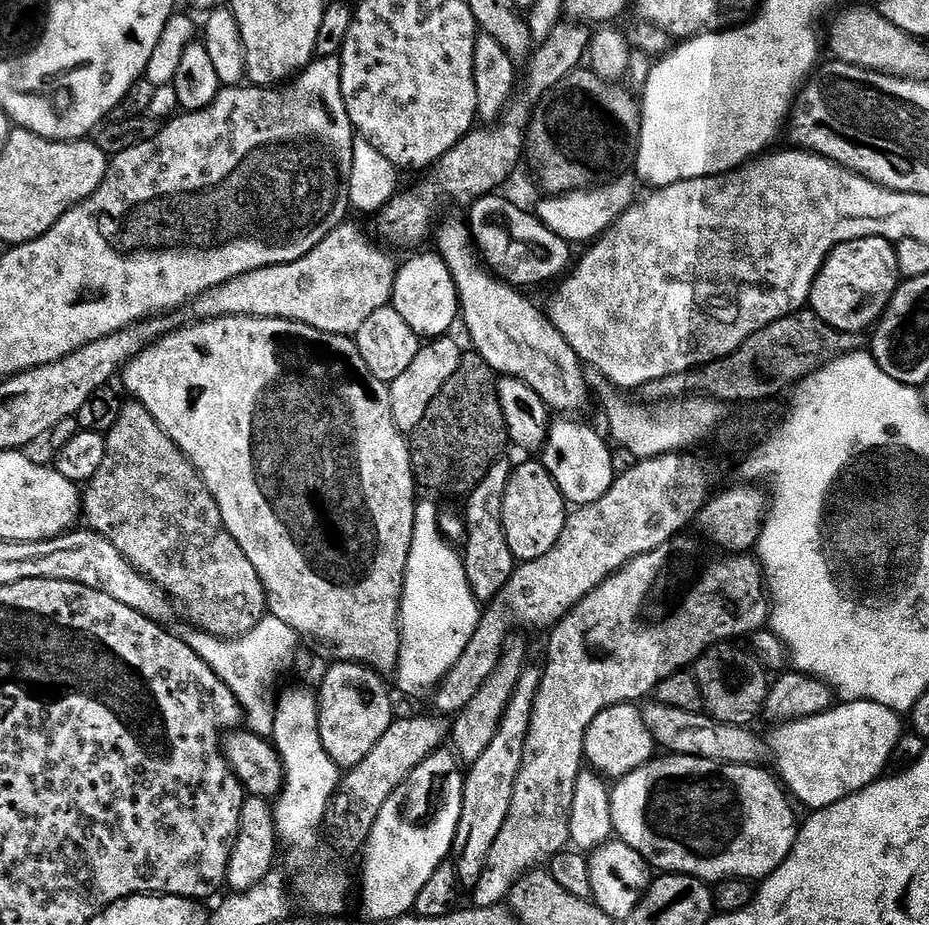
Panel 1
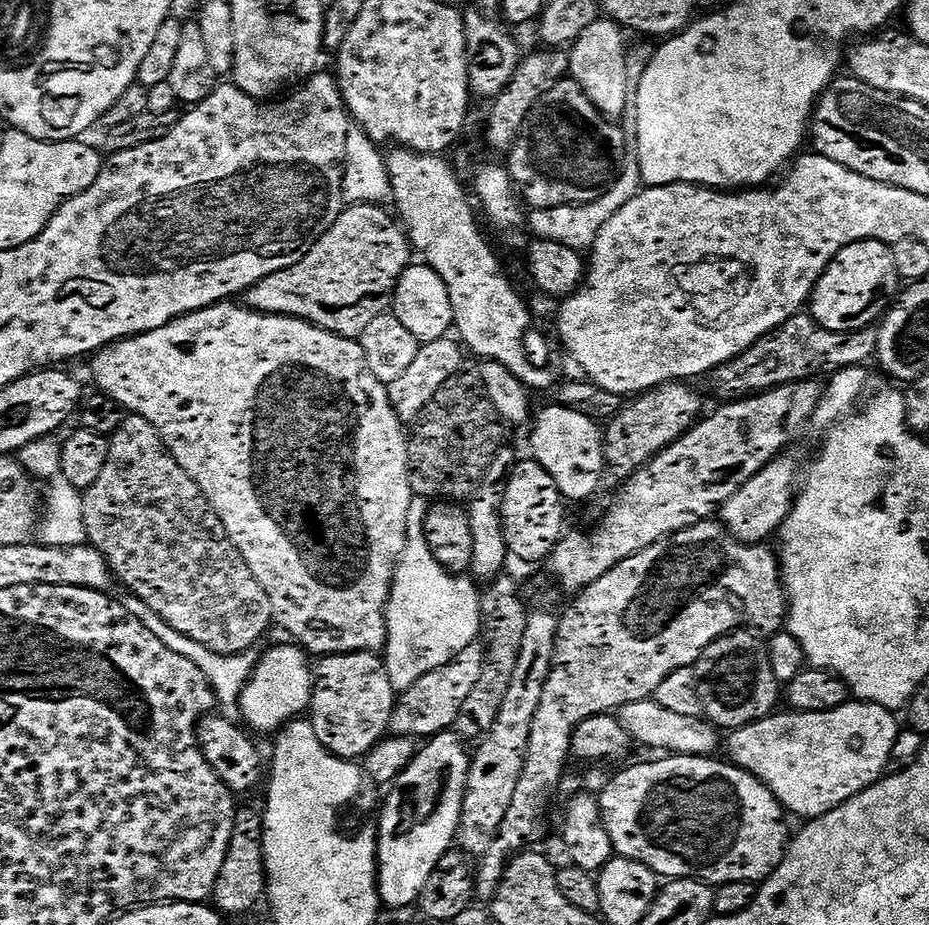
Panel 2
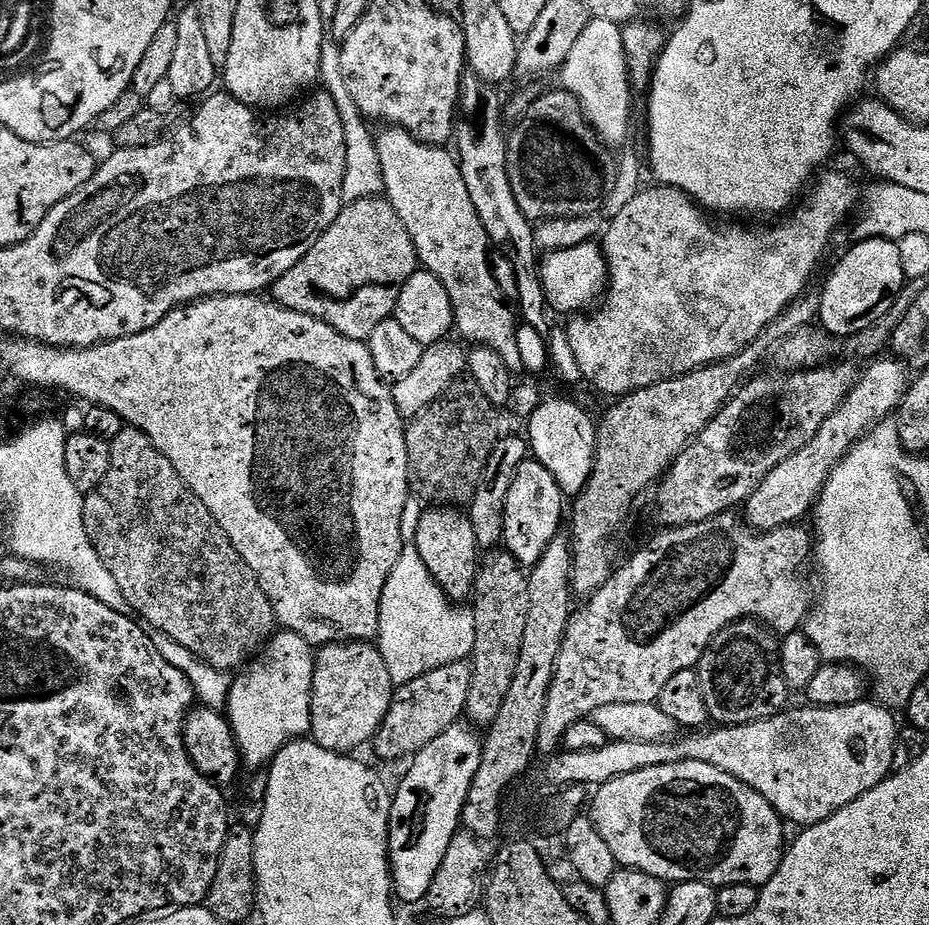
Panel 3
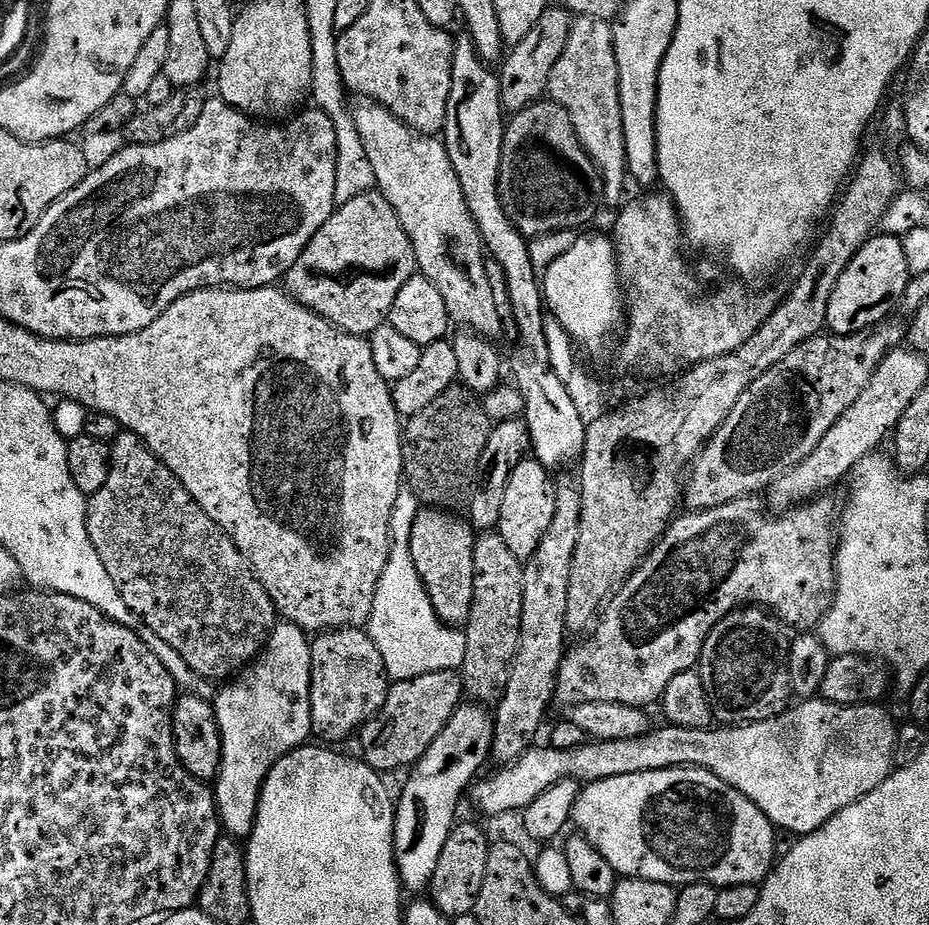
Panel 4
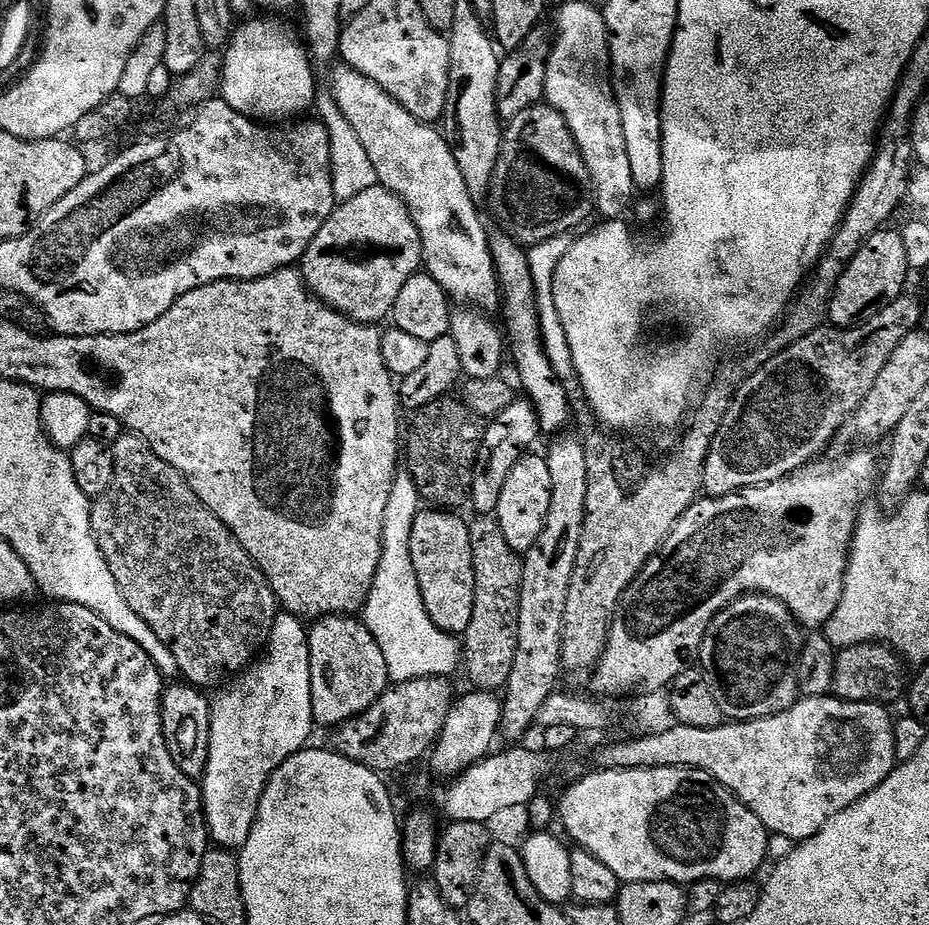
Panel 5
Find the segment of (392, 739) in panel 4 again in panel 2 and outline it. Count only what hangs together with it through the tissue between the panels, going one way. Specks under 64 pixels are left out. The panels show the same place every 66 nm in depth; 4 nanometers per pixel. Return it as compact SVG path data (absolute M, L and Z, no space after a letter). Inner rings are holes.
M477 642L462 650L459 658L446 662L446 666L438 666L438 670L430 670L430 674L418 678L414 686L399 693L396 708L392 711L391 731L397 736L413 738L431 738L439 732L449 731L460 716L462 702L470 698L470 690L474 690L478 678L482 678L485 659L485 645Z

